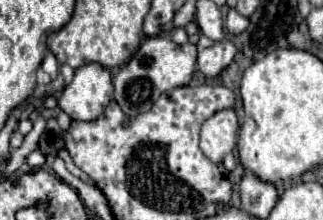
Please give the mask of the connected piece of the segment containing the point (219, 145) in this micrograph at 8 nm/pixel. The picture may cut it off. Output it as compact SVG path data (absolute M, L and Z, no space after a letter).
M234 109L216 111L202 125L200 149L214 163L220 163L222 157L236 147L236 135L238 135L238 117Z

